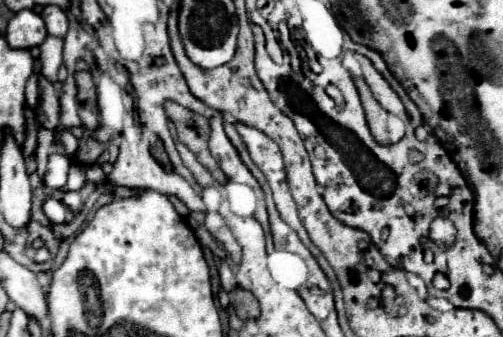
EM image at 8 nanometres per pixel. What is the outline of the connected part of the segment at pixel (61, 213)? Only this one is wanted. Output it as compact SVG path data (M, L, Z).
M48 198L44 202L44 214L48 216L48 220L52 224L62 224L66 220L66 214L68 214L68 206L62 202L62 200L56 200L56 198Z

